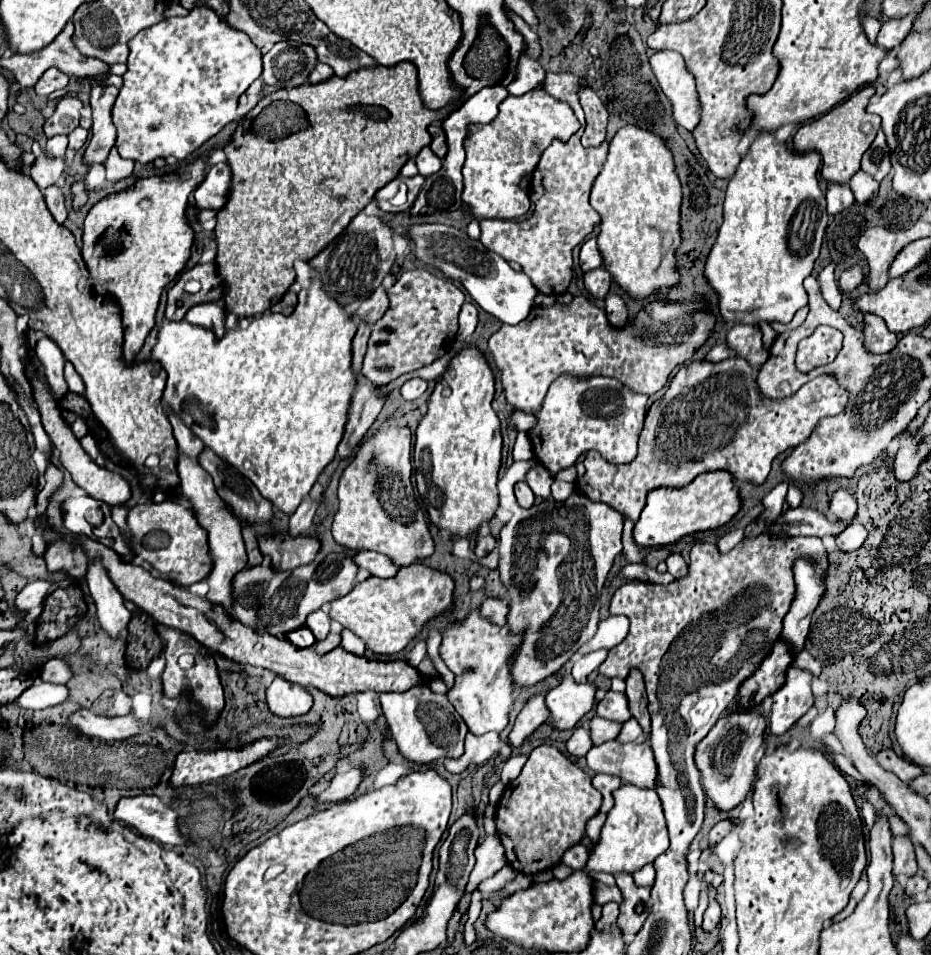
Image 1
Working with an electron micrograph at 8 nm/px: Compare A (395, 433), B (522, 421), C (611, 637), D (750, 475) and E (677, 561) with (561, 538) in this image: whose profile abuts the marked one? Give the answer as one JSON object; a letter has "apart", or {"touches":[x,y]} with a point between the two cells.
{"A":"apart","B":"apart","C":{"touches":[587,640]},"D":{"touches":[601,501]},"E":"apart"}

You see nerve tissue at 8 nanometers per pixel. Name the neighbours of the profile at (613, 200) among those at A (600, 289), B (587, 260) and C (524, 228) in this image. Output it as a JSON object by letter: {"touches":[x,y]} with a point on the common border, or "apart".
{"A":{"touches":[608,272]},"B":{"touches":[600,252]},"C":{"touches":[594,181]}}

